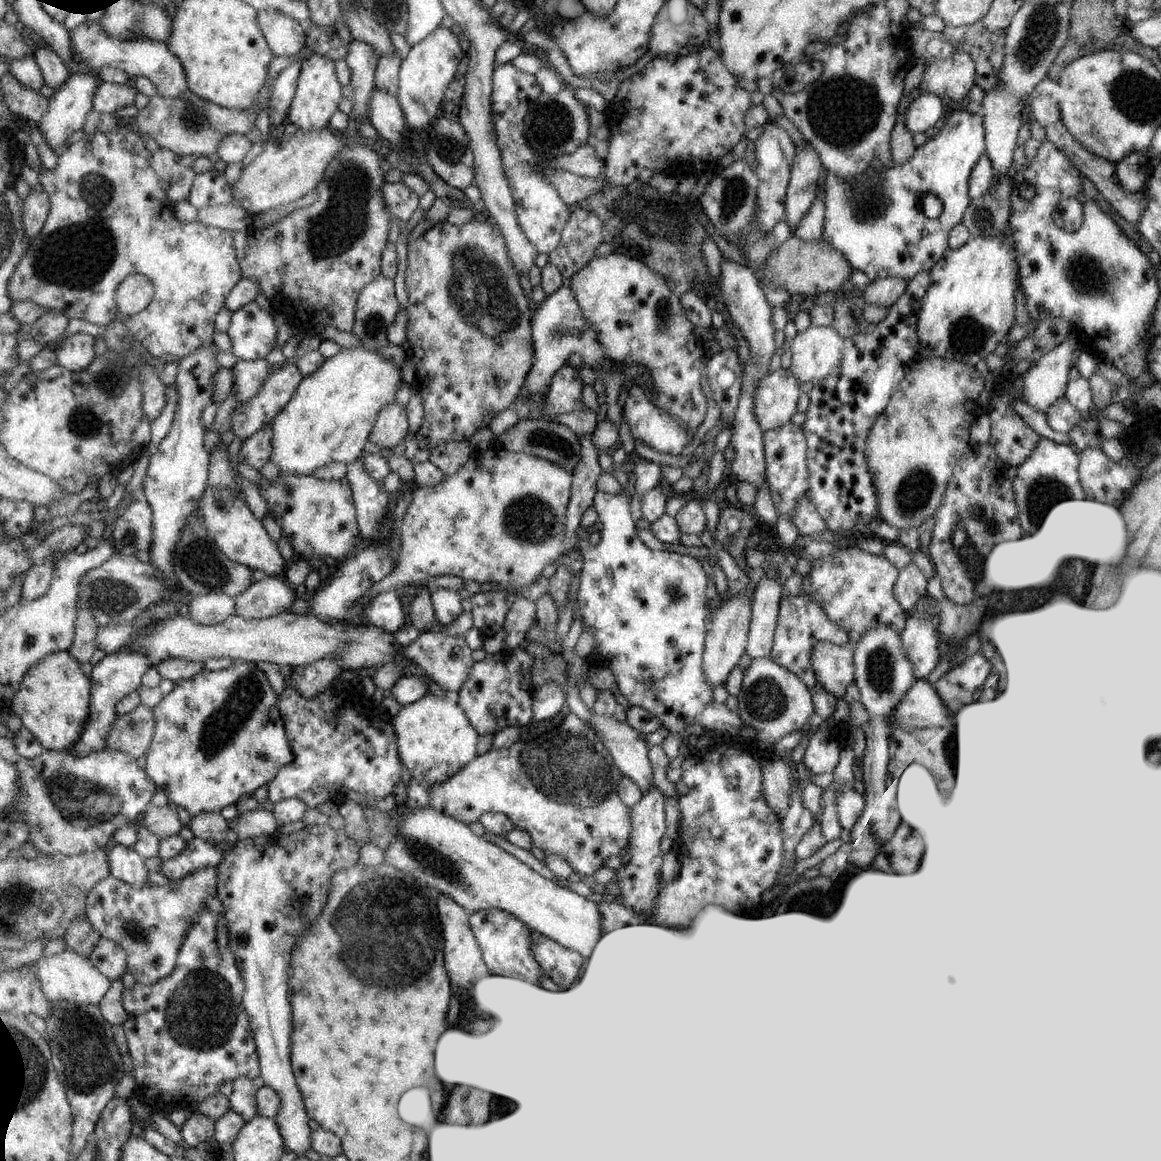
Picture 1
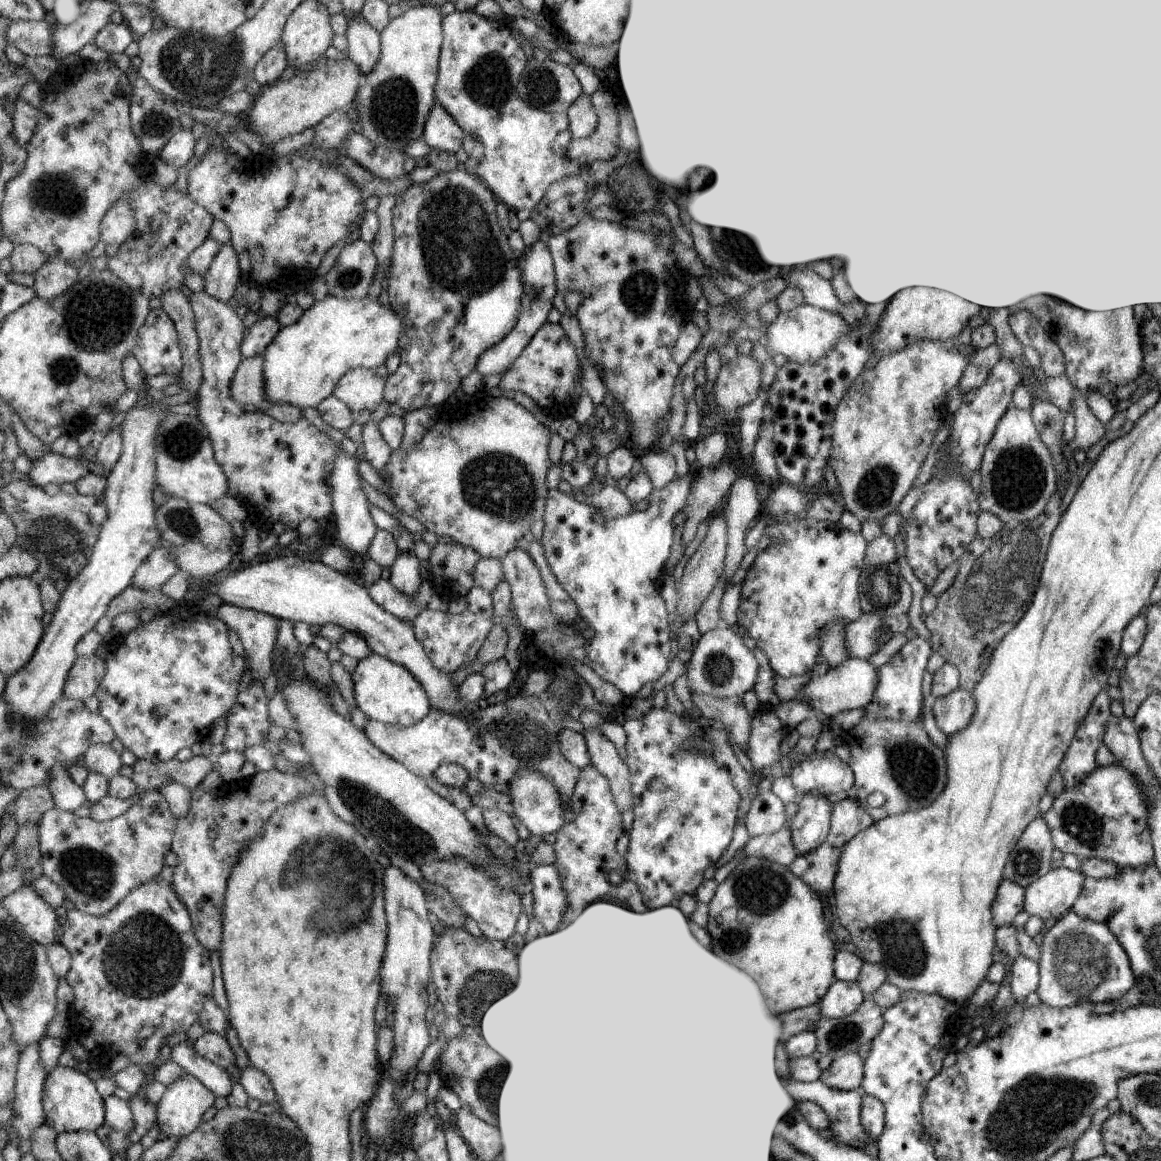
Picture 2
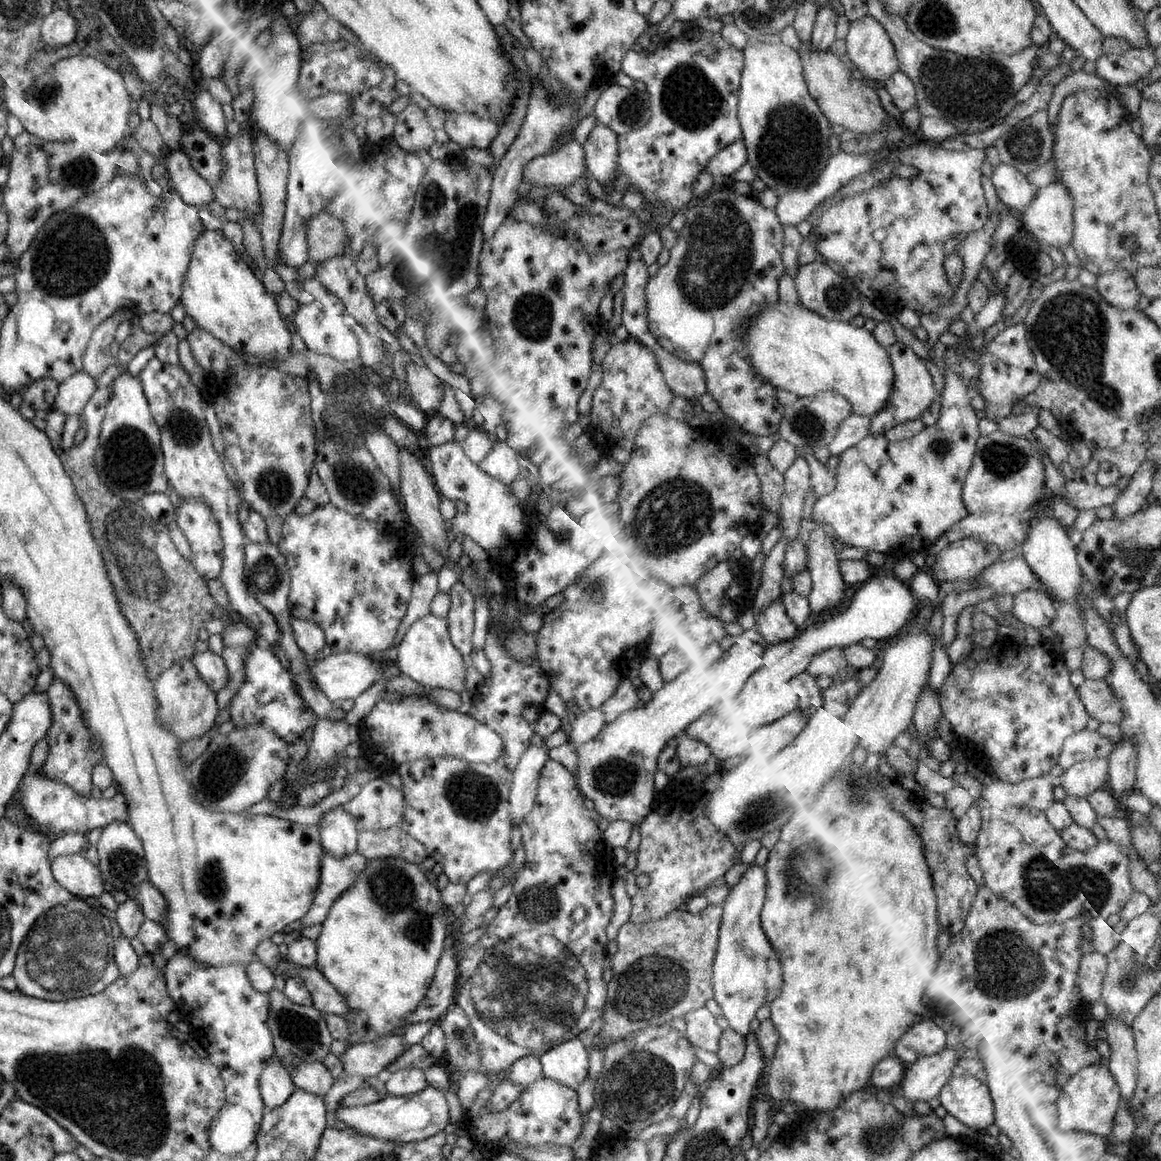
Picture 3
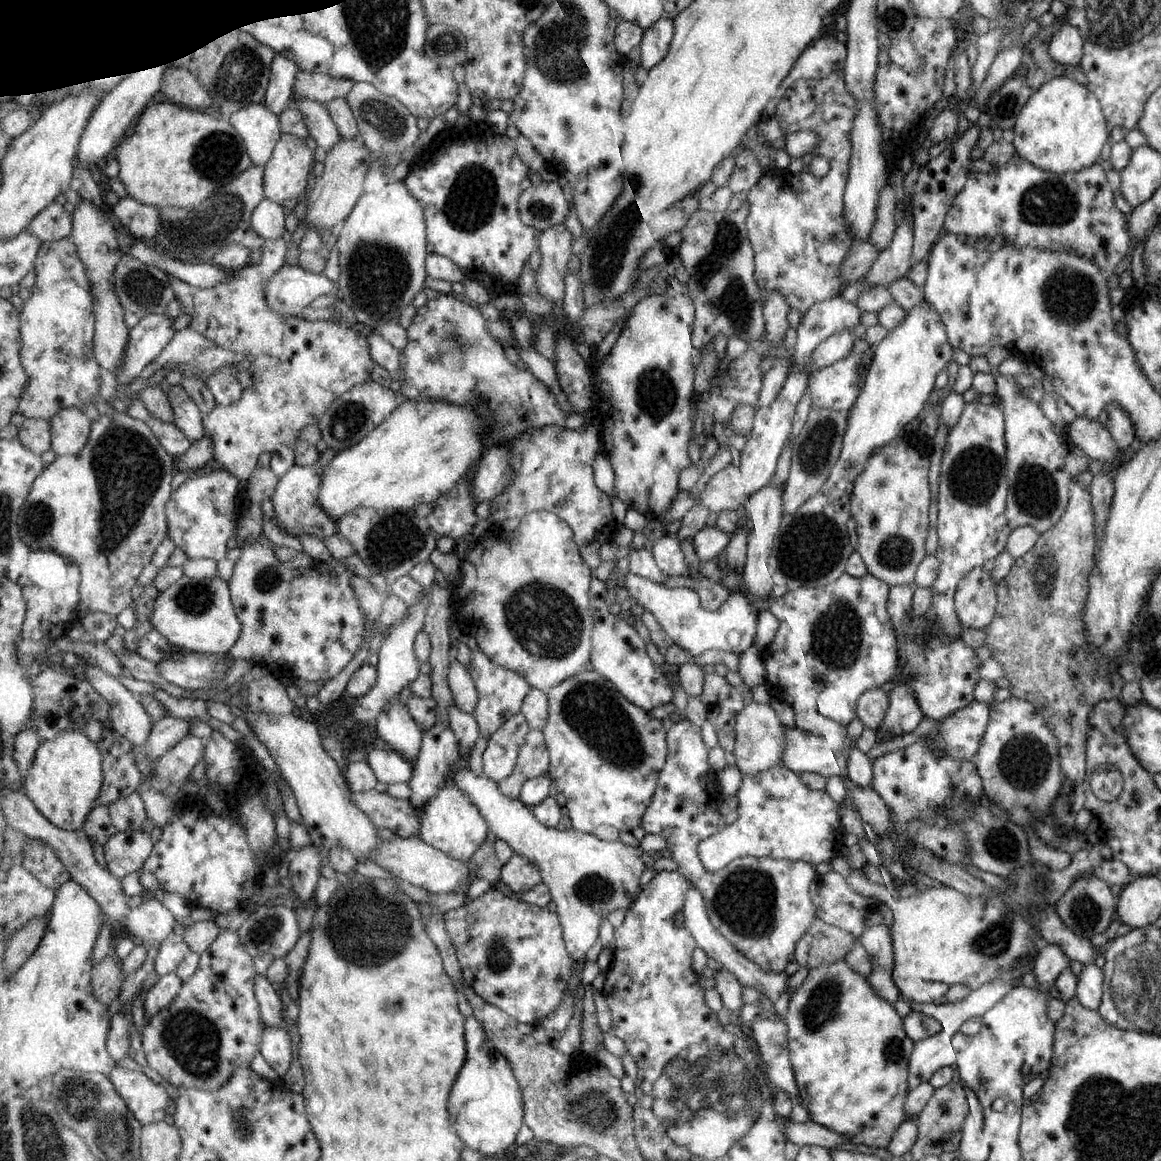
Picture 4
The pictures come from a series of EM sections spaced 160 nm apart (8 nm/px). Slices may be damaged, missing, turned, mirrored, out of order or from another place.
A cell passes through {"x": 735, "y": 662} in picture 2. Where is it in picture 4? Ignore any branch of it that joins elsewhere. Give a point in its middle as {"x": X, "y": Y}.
{"x": 761, "y": 739}

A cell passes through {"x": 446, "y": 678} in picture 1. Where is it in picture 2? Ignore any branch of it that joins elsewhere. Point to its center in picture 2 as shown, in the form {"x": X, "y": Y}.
{"x": 384, "y": 592}

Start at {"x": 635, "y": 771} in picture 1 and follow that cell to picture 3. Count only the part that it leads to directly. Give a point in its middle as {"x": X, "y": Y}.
{"x": 521, "y": 787}

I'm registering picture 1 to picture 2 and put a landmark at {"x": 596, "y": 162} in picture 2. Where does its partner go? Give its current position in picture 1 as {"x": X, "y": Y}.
{"x": 612, "y": 204}

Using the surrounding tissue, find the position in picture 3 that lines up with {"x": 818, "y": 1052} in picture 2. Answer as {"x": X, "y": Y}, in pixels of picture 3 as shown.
{"x": 326, "y": 1037}

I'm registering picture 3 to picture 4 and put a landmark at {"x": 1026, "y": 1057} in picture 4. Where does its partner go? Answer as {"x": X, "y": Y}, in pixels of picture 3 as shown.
{"x": 204, "y": 1012}

